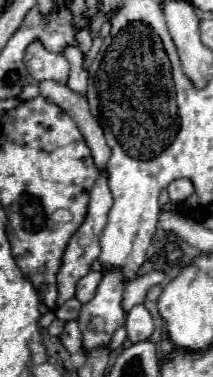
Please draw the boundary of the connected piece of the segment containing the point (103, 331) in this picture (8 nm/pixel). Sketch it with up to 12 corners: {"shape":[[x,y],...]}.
{"shape":[[118,270],[102,276],[96,296],[82,306],[84,350],[112,340],[126,322]]}

